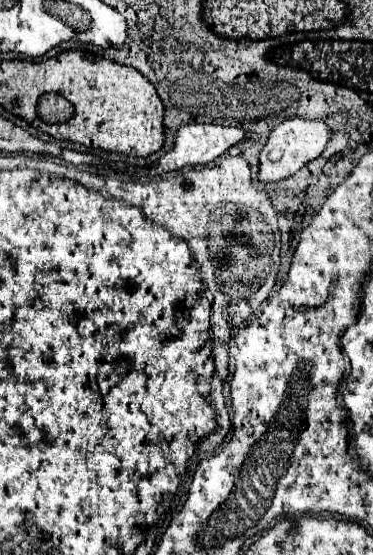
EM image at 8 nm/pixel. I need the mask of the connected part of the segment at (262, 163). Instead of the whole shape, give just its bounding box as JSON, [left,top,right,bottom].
[259,117,333,183]

